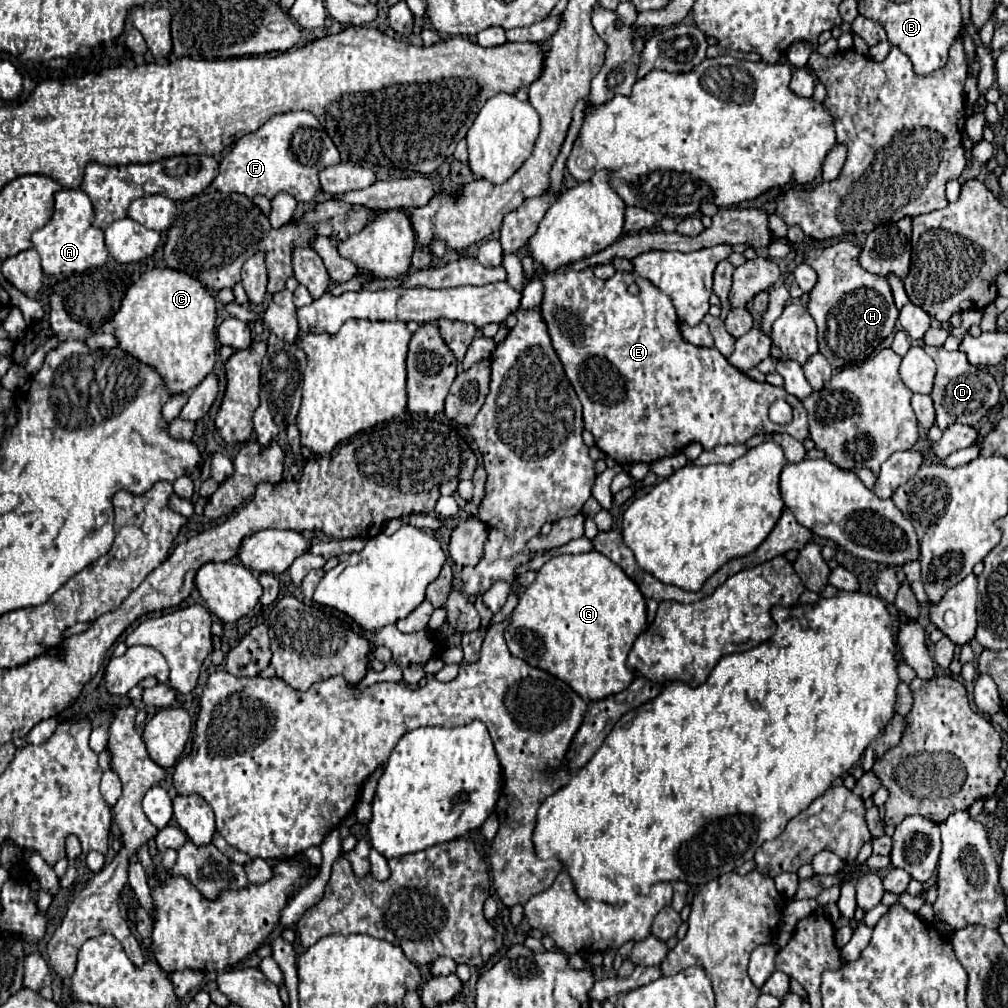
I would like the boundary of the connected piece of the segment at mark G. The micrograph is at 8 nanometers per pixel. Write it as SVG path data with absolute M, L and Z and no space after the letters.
M597 551L583 555L565 553L551 557L537 571L535 581L519 595L519 603L505 629L505 641L513 657L525 659L525 663L541 671L549 671L585 701L597 701L623 691L635 679L627 669L627 655L633 647L633 639L643 631L645 621L645 599L635 581L629 579L621 567Z

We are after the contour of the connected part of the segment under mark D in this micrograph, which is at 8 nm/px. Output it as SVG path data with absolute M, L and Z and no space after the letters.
M925 347L925 353L935 361L937 365L937 375L933 383L933 403L935 403L935 425L945 431L951 423L961 423L961 425L977 425L989 409L993 409L999 401L999 385L995 383L993 375L983 369L975 367L967 361L967 355L961 351L945 351L943 347Z

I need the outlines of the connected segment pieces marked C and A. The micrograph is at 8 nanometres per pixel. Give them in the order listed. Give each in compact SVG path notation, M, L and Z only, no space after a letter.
M155 267L155 269L145 271L135 283L129 285L129 289L127 289L127 293L125 293L125 297L123 297L123 301L121 301L121 307L119 307L119 311L115 313L115 317L111 319L111 323L113 323L113 327L115 327L115 337L119 339L119 347L121 347L123 351L131 353L133 357L137 357L139 361L143 361L143 363L147 363L147 365L153 365L153 367L161 373L161 377L165 379L165 385L167 385L167 389L169 389L171 395L193 391L193 389L213 371L213 365L215 365L215 359L217 359L217 345L215 345L215 339L217 339L217 337L215 337L215 327L217 327L217 301L215 301L213 293L211 293L197 277L193 277L193 275L189 275L189 273L173 271L173 269L169 269L169 267Z
M61 189L55 193L55 213L49 223L31 235L33 247L41 257L43 273L66 275L93 271L105 265L109 251L105 247L105 235L99 227L91 225L93 205L81 189Z

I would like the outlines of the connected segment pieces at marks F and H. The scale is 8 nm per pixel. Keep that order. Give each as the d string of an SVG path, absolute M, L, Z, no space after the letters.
M281 113L233 145L231 153L221 161L219 175L211 187L221 193L233 191L245 197L265 195L267 199L273 199L277 193L289 193L297 203L307 203L319 189L317 173L337 161L339 151L313 113Z
M849 241L803 249L803 261L819 275L817 285L809 293L807 309L819 329L819 353L833 369L853 367L873 355L879 343L893 333L899 315L887 279L869 275L869 271L859 265L859 253L861 247Z

